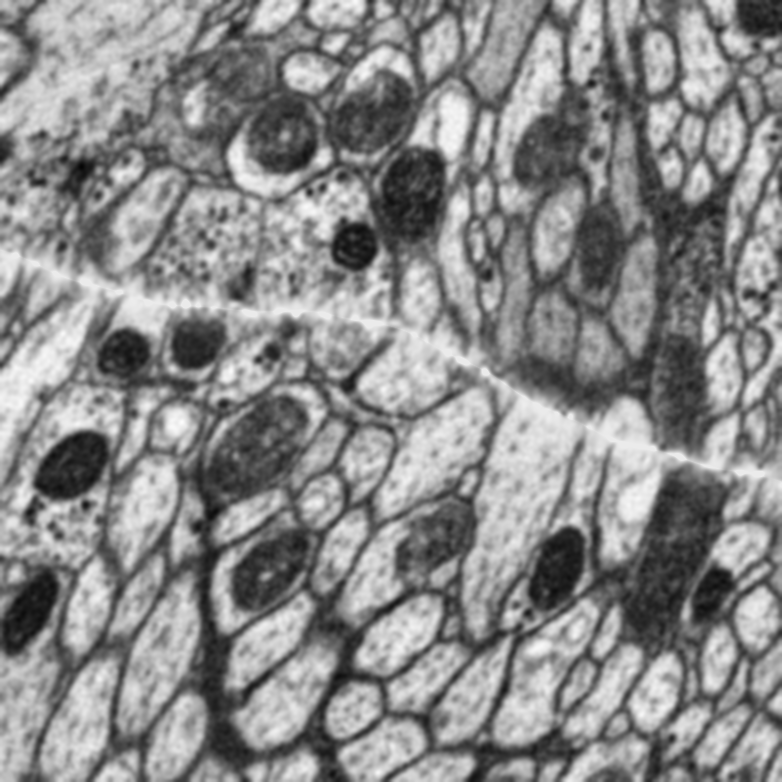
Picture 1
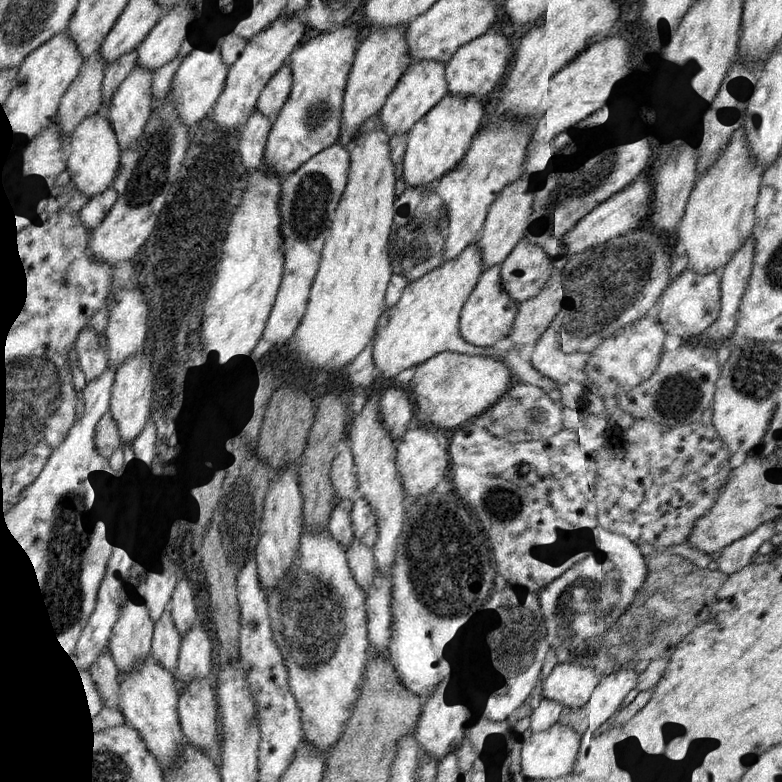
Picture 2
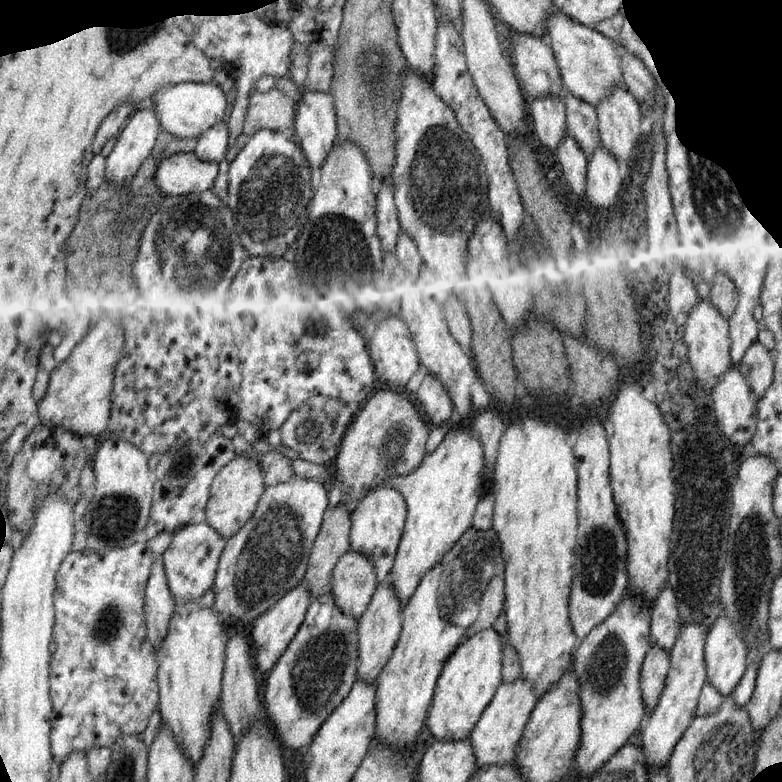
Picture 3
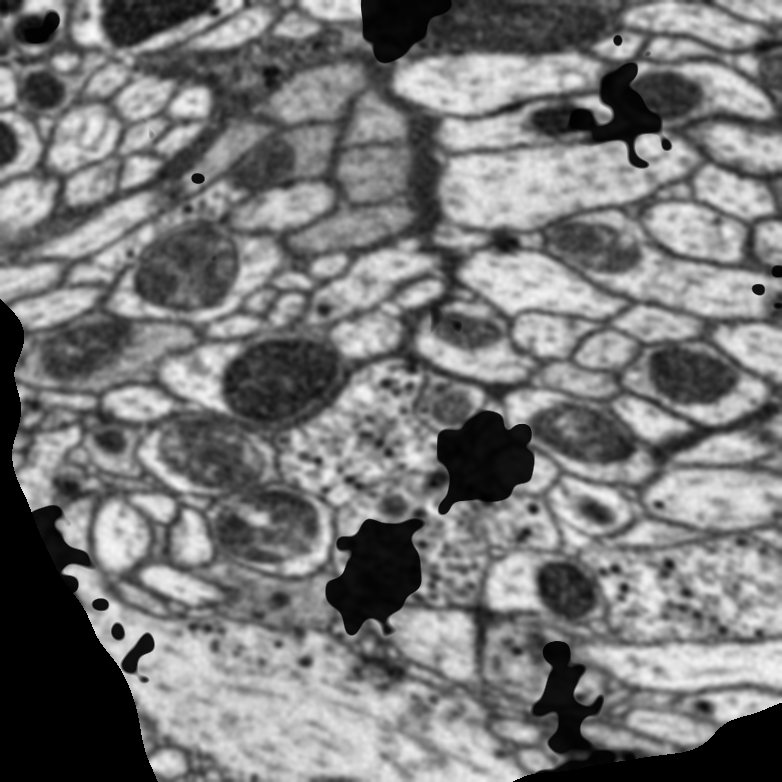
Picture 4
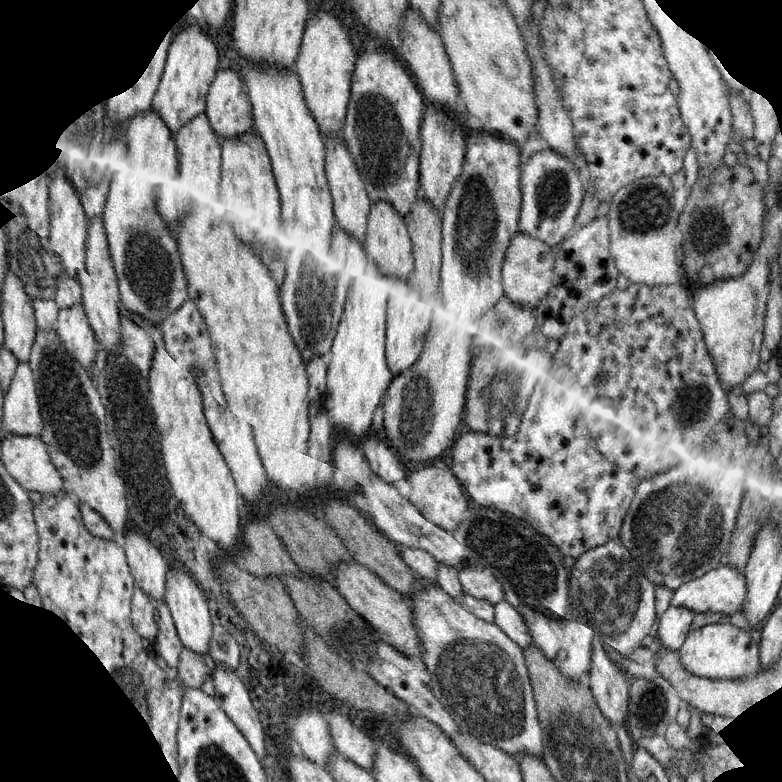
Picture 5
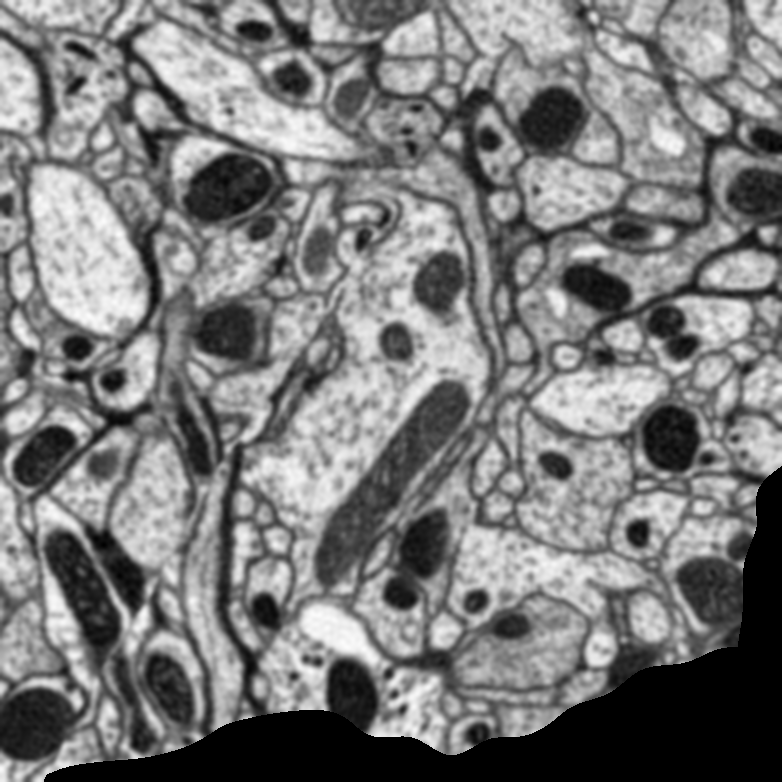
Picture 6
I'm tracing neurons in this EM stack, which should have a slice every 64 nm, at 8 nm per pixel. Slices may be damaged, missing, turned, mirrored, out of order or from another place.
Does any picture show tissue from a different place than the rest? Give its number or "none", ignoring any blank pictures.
6

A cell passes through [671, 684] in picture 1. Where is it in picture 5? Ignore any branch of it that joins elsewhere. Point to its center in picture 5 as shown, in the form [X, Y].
[77, 337]

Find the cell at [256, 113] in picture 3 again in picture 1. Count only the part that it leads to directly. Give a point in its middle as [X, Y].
[395, 31]

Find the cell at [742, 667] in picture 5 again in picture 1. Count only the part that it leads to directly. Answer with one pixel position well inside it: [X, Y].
[334, 5]

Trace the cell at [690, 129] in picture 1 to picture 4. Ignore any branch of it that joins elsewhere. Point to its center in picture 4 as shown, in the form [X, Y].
[138, 136]

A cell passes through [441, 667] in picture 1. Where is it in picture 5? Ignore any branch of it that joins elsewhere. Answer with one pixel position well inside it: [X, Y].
[197, 145]

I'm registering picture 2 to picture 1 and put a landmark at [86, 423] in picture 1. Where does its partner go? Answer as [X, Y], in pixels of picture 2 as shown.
[781, 304]

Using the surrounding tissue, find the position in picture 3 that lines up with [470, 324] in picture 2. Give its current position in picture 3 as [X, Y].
[393, 506]

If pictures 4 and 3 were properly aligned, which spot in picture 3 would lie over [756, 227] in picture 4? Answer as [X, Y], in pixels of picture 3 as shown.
[461, 752]

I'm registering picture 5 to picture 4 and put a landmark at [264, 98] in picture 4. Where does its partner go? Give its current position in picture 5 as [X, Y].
[296, 667]

